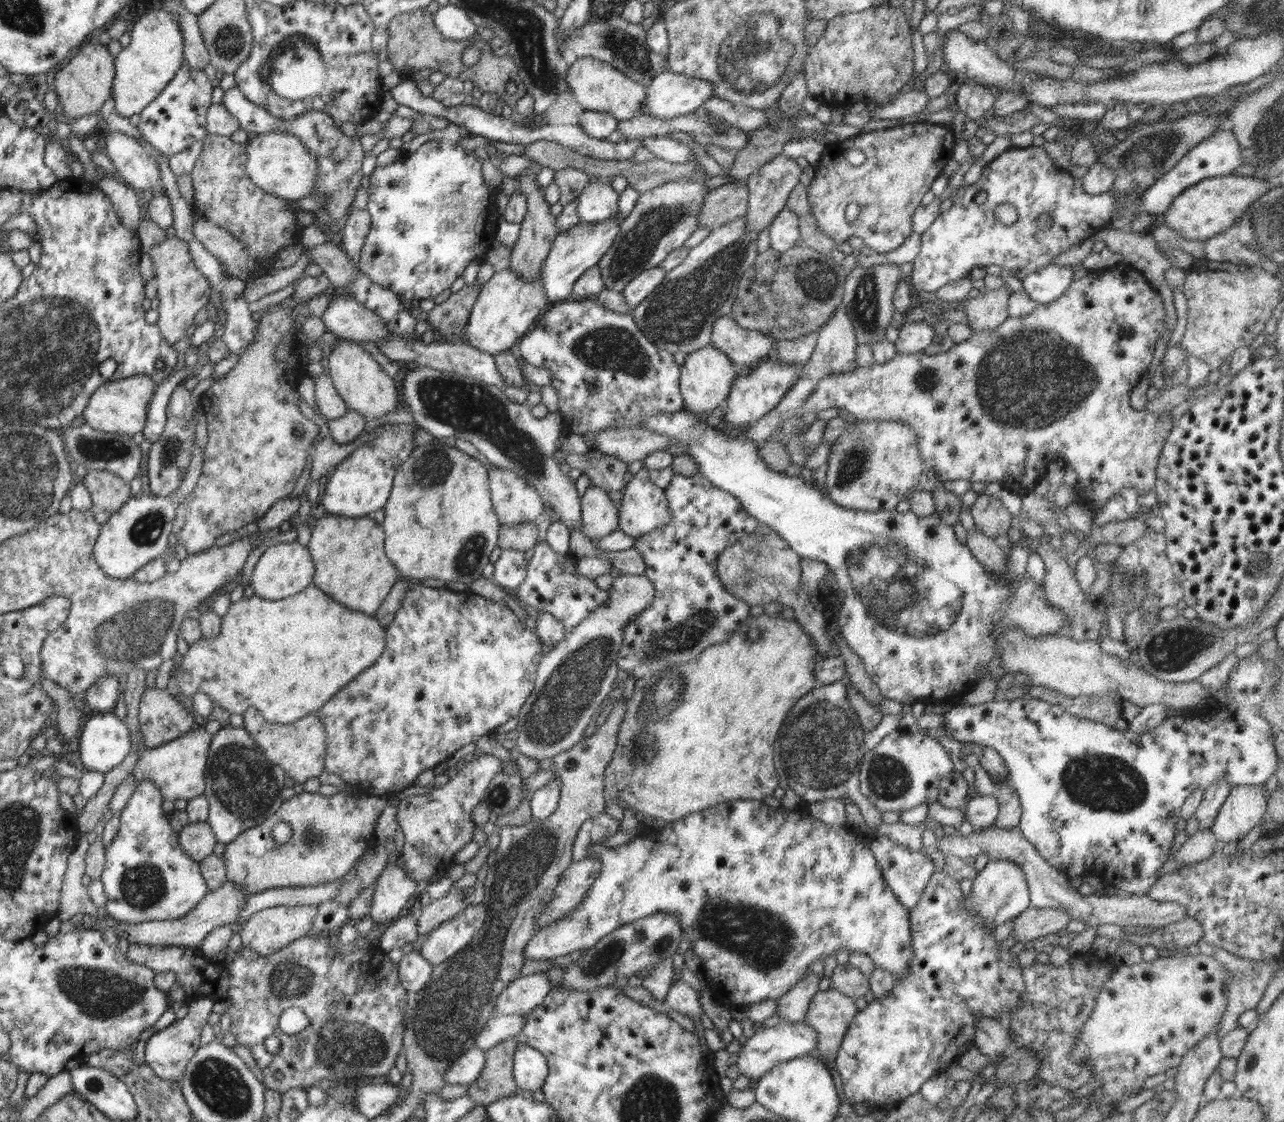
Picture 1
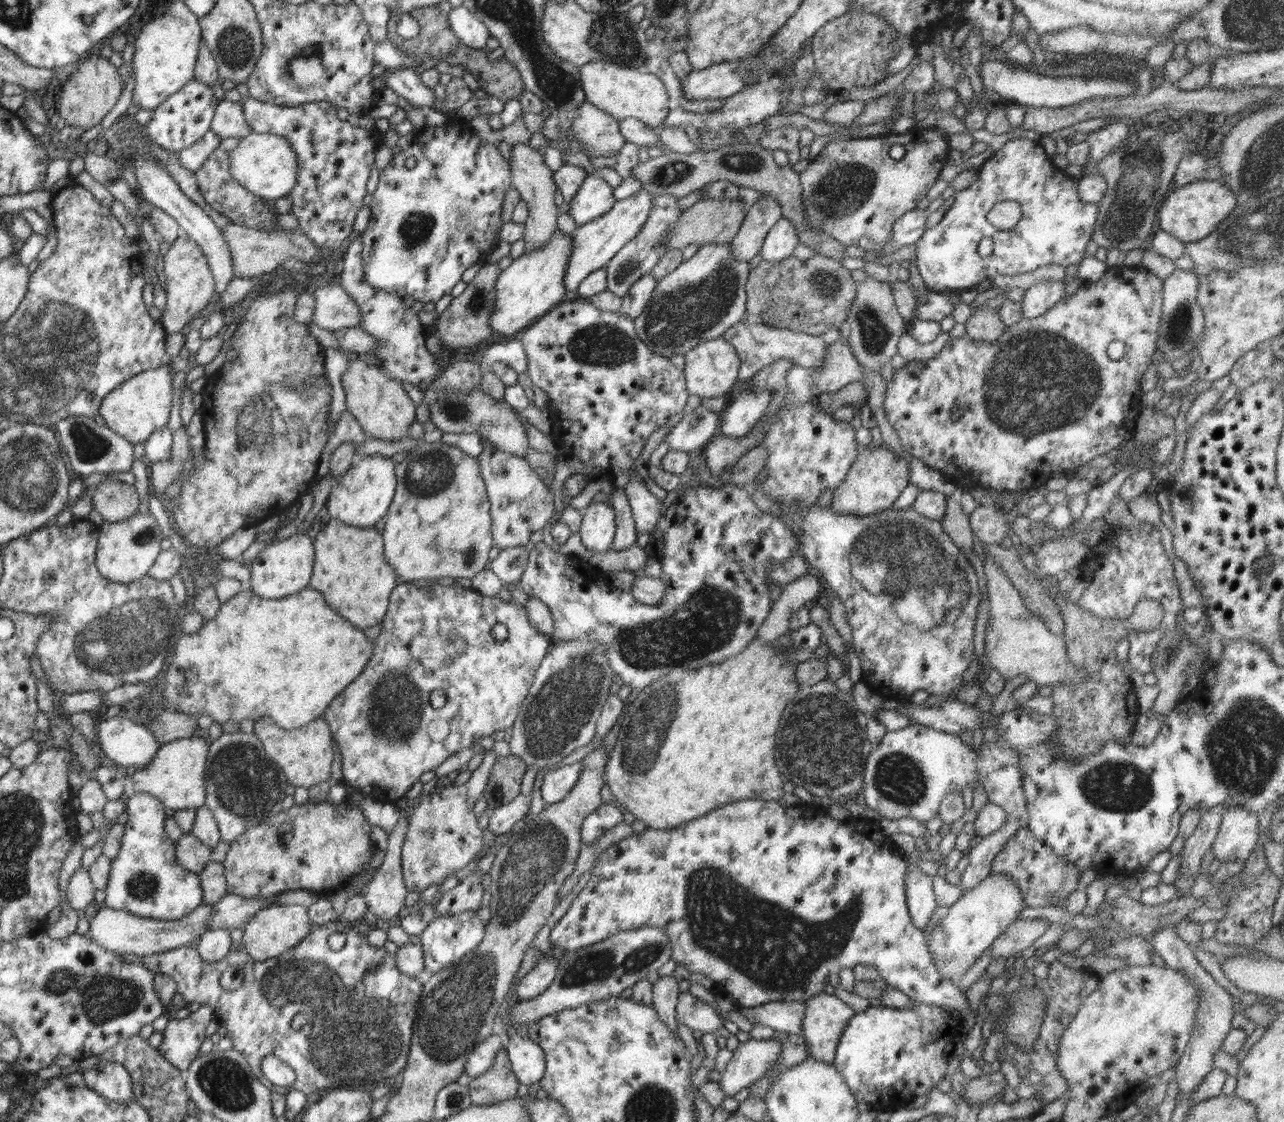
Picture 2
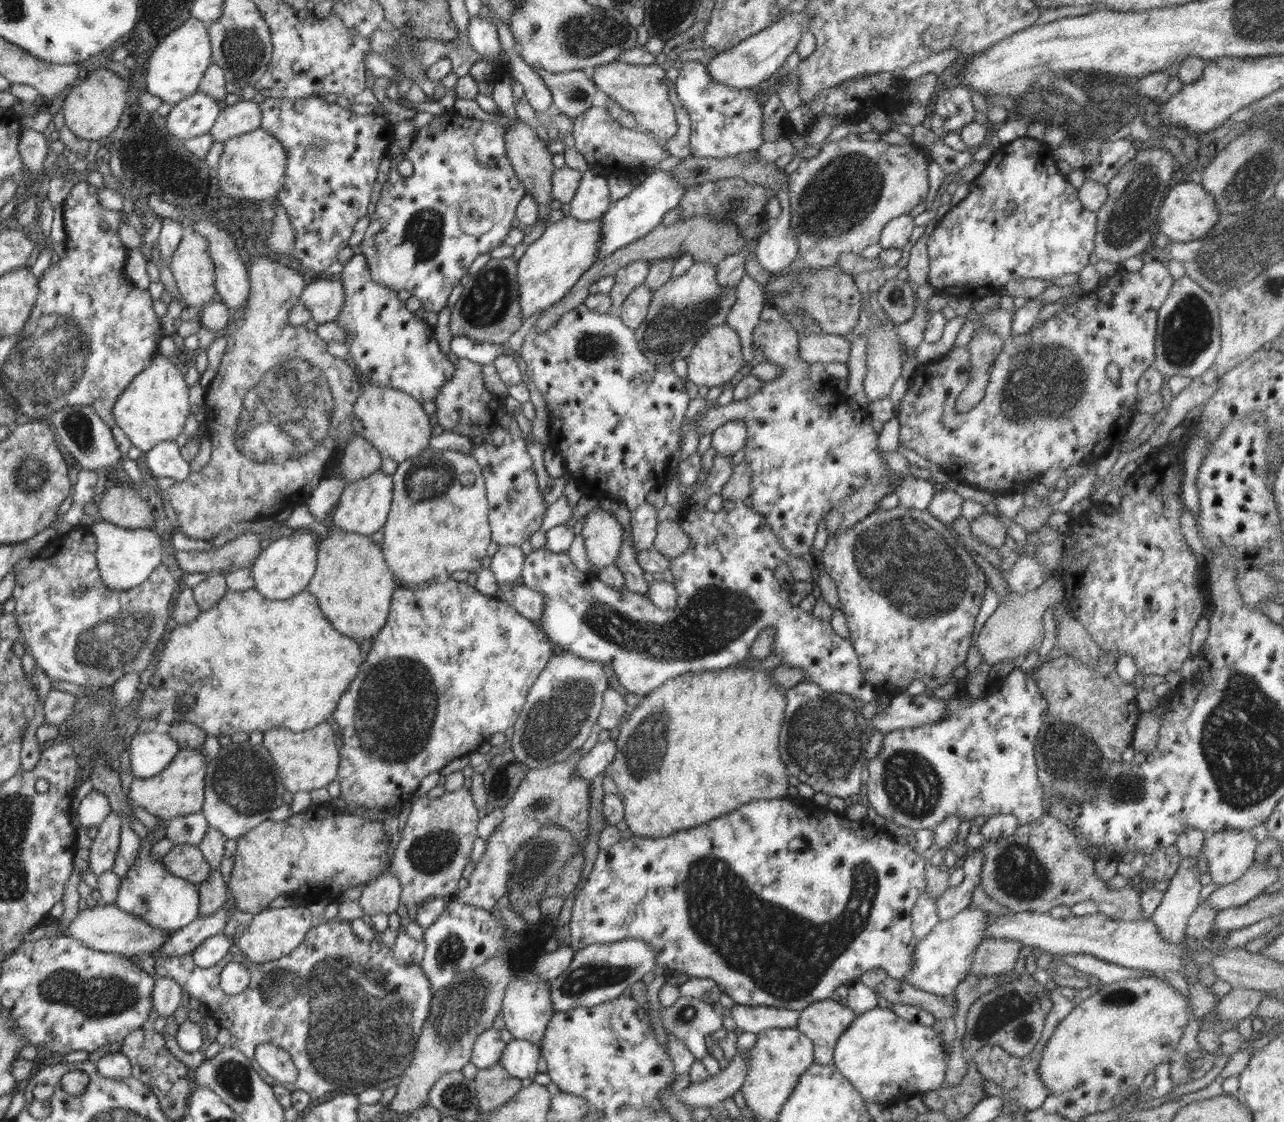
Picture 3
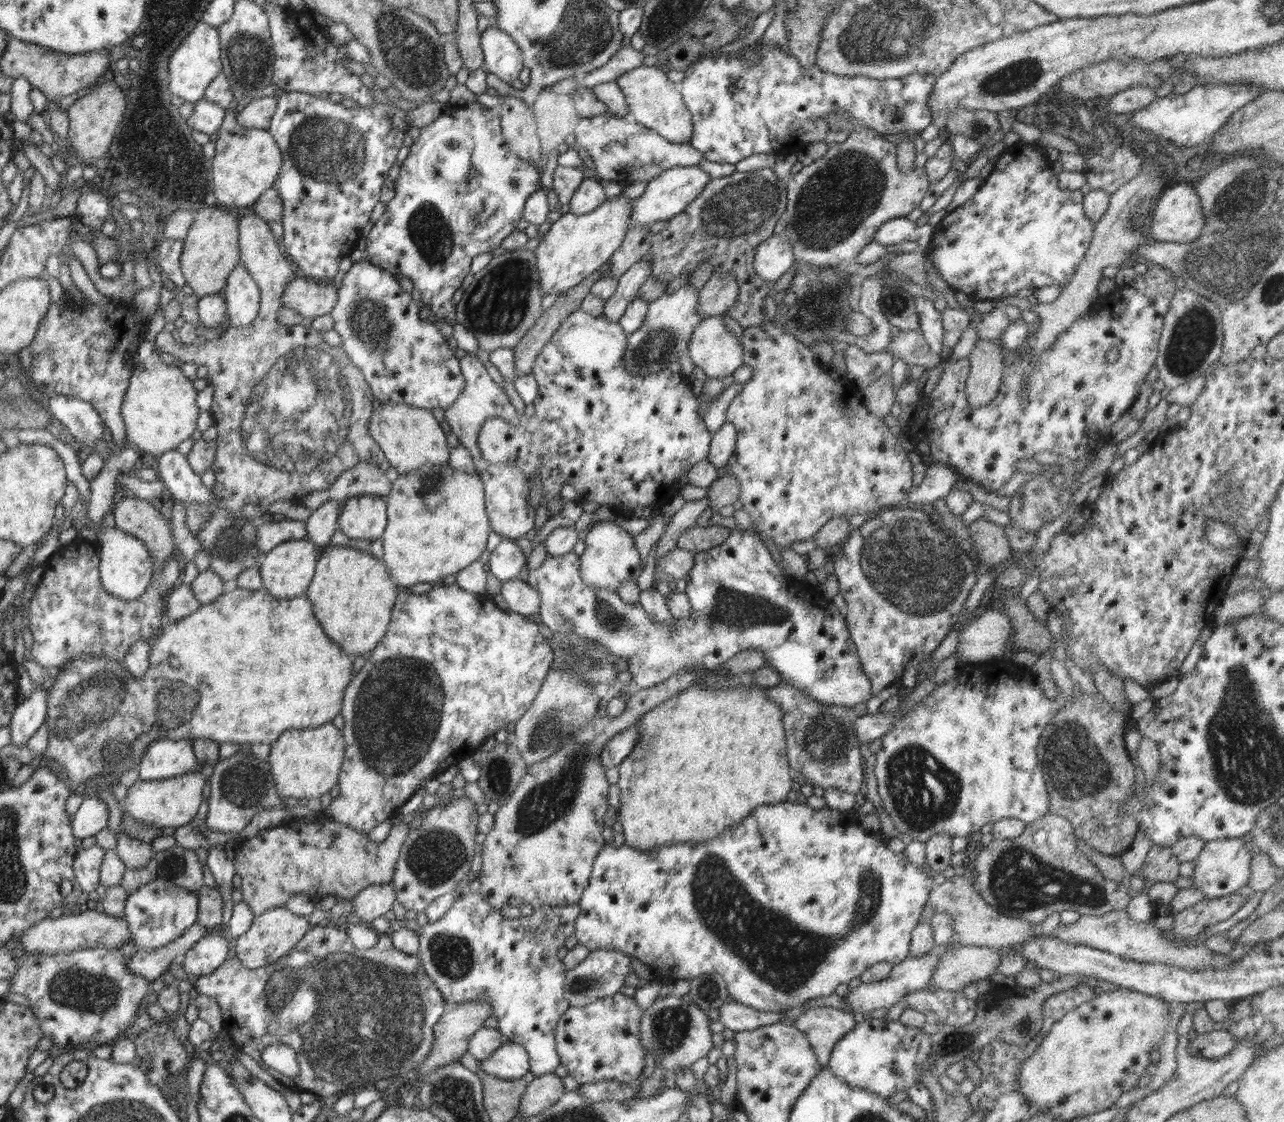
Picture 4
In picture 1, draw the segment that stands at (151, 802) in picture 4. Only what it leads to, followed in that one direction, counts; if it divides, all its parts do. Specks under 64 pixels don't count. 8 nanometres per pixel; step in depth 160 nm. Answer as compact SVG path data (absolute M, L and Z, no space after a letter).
M202 726L190 729L186 734L144 751L135 764L132 775L139 783L141 780L149 780L158 788L163 799L187 800L202 796L205 790L206 763L211 743L211 734Z

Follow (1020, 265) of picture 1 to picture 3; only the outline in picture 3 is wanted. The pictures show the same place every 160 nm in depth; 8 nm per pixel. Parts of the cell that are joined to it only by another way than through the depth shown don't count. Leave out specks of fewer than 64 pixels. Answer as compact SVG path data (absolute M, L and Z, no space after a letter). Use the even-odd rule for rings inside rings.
M1024 135L1016 140L1001 143L986 162L988 162L988 164L986 164L986 168L984 168L984 172L982 172L974 182L969 183L967 196L960 203L951 207L944 216L939 218L932 235L929 236L927 241L930 268L927 282L933 286L936 293L955 296L959 299L967 298L974 302L984 296L1000 294L1000 290L1002 290L1003 286L1007 282L1010 282L1010 280L1019 278L1042 278L1052 281L1054 278L1064 276L1064 274L1078 274L1086 265L1090 264L1089 256L1093 253L1095 247L1096 213L1086 210L1082 206L1078 198L1079 189L1072 186L1067 178L1062 176L1058 171L1055 154L1043 140L1039 141L1038 139ZM1010 201L1016 203L1015 211L1011 212L1011 214L1005 214L1005 208Z

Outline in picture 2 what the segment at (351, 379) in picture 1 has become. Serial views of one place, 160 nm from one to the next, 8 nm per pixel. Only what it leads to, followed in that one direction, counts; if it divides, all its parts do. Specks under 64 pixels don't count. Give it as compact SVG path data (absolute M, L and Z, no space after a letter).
M356 355L349 357L347 370L341 379L346 395L346 408L369 437L400 440L408 436L410 425L417 422L417 404L410 399L399 381L391 379L380 366L376 366L370 359Z

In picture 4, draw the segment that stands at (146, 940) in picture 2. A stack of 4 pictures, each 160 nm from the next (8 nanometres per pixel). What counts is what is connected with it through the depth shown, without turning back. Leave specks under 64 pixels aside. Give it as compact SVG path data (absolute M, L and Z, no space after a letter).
M88 909L85 912L81 912L78 915L61 915L58 918L44 917L42 920L39 920L34 926L27 928L24 932L21 932L19 936L15 936L18 939L17 948L23 948L26 950L26 955L39 955L44 952L49 955L54 953L59 953L62 951L72 952L78 949L88 949L88 948L118 948L120 949L123 944L131 942L131 934L128 928L128 923L123 918L118 918L115 916L110 916L109 914L104 913L102 910L91 910Z

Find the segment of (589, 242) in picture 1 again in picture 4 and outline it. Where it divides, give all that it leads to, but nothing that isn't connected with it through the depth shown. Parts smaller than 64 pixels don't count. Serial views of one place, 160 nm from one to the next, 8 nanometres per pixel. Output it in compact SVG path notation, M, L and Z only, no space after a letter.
M699 166L676 167L662 172L654 180L648 182L648 187L640 197L631 200L631 210L633 211L629 226L641 225L648 229L657 220L667 221L680 214L690 202L699 196L710 180L712 180L710 176Z

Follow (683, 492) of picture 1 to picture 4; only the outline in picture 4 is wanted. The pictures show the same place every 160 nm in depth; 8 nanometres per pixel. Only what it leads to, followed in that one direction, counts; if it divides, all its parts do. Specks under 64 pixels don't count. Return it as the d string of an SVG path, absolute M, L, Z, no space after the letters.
M708 508L696 520L697 527L721 524L731 529L732 534L720 548L698 554L685 579L685 594L690 601L691 613L674 622L674 632L664 628L664 625L652 626L651 616L640 608L639 602L628 604L608 590L592 590L588 587L581 580L580 560L574 551L560 557L548 555L538 568L528 570L523 575L524 581L538 592L541 600L537 620L546 624L552 632L575 632L580 638L596 640L608 653L628 660L633 689L656 686L677 672L697 664L705 668L721 667L736 654L752 649L764 656L767 666L779 672L782 682L808 694L819 703L854 708L858 702L870 700L873 692L869 676L862 670L845 618L840 615L832 599L830 602L820 600L820 604L816 604L814 598L807 603L804 598L790 593L787 577L774 562L762 538L756 531L742 534L732 517L724 518L718 511Z

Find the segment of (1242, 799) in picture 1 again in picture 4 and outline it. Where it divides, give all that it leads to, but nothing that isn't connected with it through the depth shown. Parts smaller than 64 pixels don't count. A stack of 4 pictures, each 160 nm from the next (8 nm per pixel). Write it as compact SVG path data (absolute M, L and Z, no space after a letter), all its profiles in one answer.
M1218 839L1207 842L1195 860L1194 886L1200 888L1206 899L1215 899L1238 892L1248 885L1251 875L1251 855L1246 849L1245 841L1240 839Z

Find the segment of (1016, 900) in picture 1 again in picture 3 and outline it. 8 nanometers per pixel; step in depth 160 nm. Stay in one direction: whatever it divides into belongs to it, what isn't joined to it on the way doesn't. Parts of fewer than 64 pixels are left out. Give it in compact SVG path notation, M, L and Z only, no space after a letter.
M966 907L945 921L938 921L931 931L916 943L913 967L903 980L919 990L937 996L950 995L970 970L976 947L987 933L987 922L991 916L976 907Z

